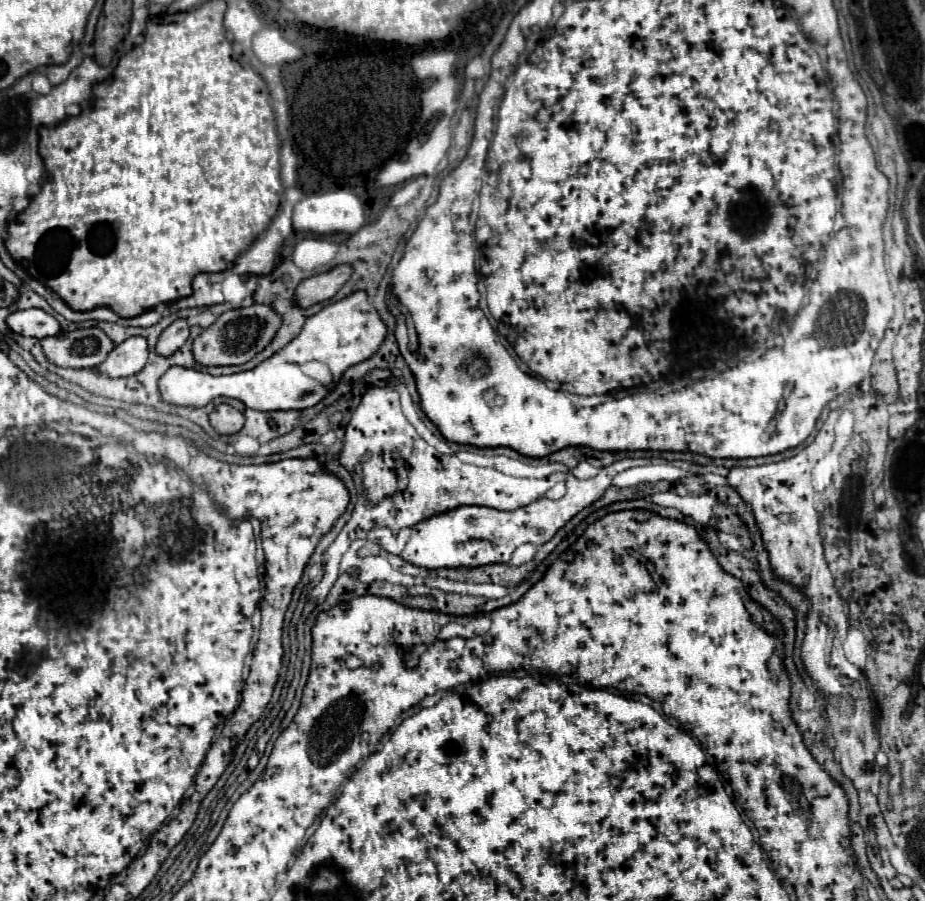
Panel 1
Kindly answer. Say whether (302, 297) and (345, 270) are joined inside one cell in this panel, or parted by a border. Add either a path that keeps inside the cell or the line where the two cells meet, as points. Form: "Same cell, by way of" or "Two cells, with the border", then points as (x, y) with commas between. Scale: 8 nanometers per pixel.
Same cell, by way of (322, 283)

